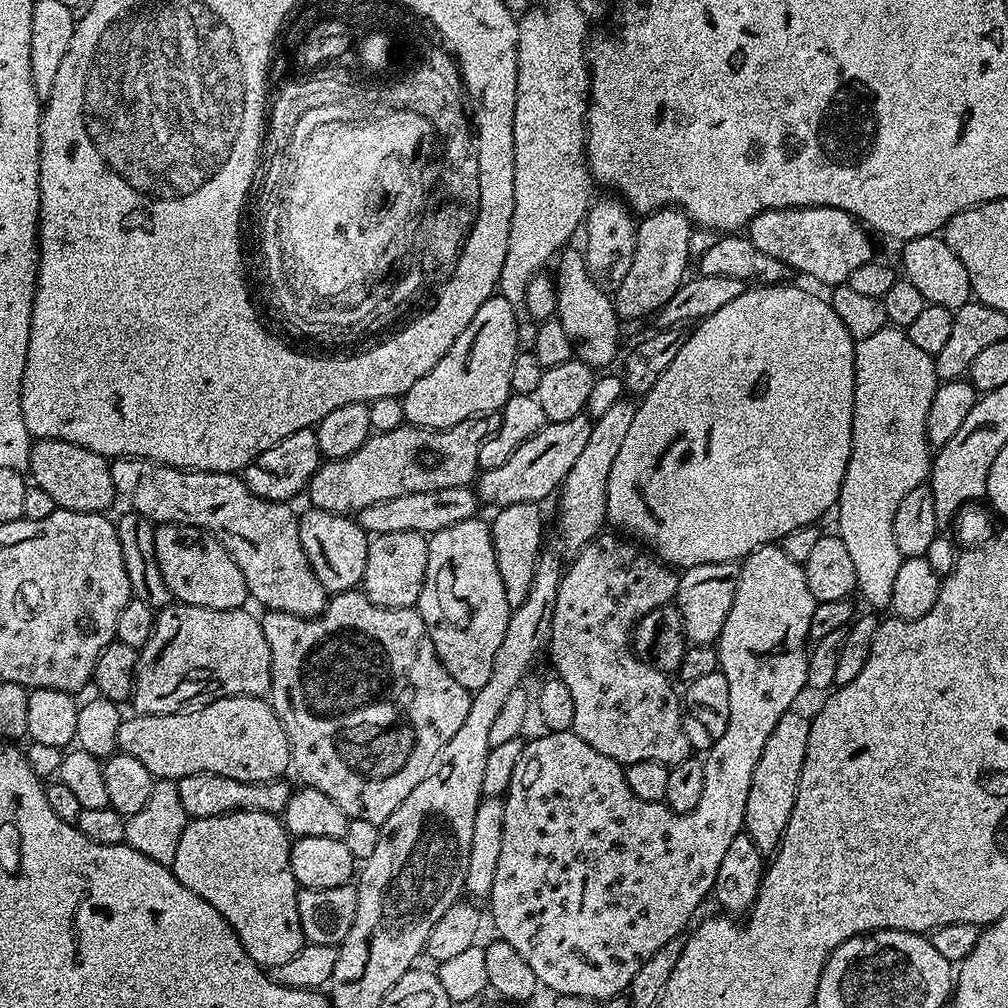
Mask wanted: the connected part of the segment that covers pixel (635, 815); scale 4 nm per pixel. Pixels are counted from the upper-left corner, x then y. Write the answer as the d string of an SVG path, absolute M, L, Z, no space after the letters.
M569 730L566 732L549 732L545 731L544 736L540 736L537 740L528 740L522 750L522 758L518 758L518 766L514 770L514 774L510 774L510 786L508 791L502 796L504 801L504 809L506 810L506 822L502 830L502 854L498 857L498 870L494 870L494 886L492 887L492 895L490 897L490 905L492 904L492 920L496 923L495 935L501 940L510 942L510 946L514 946L514 950L518 950L518 954L522 954L522 958L526 958L526 966L530 966L530 970L534 970L537 981L541 985L544 984L556 996L585 996L586 998L594 998L595 1000L609 1000L611 996L618 996L627 993L632 986L634 974L638 974L638 970L642 970L642 962L646 962L658 950L662 950L662 946L666 946L666 942L677 939L681 935L680 931L693 923L692 915L700 908L700 903L704 899L709 899L710 893L715 889L716 879L718 878L718 862L722 862L722 858L726 854L726 850L730 847L730 842L734 842L736 837L726 830L716 830L718 822L716 818L716 808L710 804L703 804L699 801L698 806L694 806L694 810L689 812L672 812L666 806L661 807L657 802L646 802L642 798L638 798L638 794L634 794L634 790L630 790L630 786L626 786L626 778L624 777L624 768L618 762L614 762L610 758L606 758L606 754L598 754L598 750L594 750L594 746L590 746L586 742L582 742L582 738L578 738L576 733Z

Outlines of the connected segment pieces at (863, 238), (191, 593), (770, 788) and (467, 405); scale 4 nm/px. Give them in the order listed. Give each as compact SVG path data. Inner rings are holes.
M830 206L766 210L751 220L746 235L762 254L770 254L793 273L801 272L827 286L847 284L858 266L866 266L874 258L869 229L846 210Z
M189 524L159 525L154 534L154 554L169 593L179 603L206 606L214 610L244 608L249 603L246 578L242 570L238 570L238 562L234 562L220 541L204 529Z
M793 710L778 718L778 726L774 726L770 738L766 738L766 746L762 746L762 758L758 758L758 766L754 766L754 778L750 778L750 795L746 798L743 826L743 831L748 833L754 846L758 846L762 853L772 854L779 849L780 839L784 837L790 814L794 810L802 762L806 758L809 742L809 717L804 717L799 710Z
M493 294L482 306L478 306L478 314L470 321L470 326L454 338L454 346L430 370L430 374L422 374L414 386L402 397L404 419L409 425L418 428L449 428L471 416L487 416L490 412L499 412L509 396L513 395L510 386L510 370L514 367L514 358L518 351L520 336L516 333L517 305L506 302L499 294Z

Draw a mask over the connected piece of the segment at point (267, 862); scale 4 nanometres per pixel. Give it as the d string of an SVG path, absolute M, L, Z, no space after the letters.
M227 812L214 818L189 819L182 830L182 838L178 838L178 854L174 854L174 862L170 865L178 882L182 882L182 886L186 886L186 890L194 890L194 894L198 894L198 898L210 902L210 906L214 906L214 910L218 910L218 914L222 914L222 918L236 931L236 936L242 942L246 954L250 954L253 962L265 970L274 970L278 966L282 966L282 962L290 962L290 958L294 958L294 954L298 954L298 950L306 943L304 931L298 922L298 902L296 901L298 885L290 870L291 849L290 833L284 827L279 815L271 812Z

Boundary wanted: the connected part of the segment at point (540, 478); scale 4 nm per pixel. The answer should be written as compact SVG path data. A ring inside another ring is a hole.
M581 414L566 422L549 422L530 442L522 442L514 454L510 454L510 462L502 462L494 470L480 472L474 481L476 499L481 505L493 504L499 510L506 506L514 506L518 502L540 504L548 495L555 493L564 483L566 474L574 466L574 461L582 455L586 442L590 439L592 420Z

